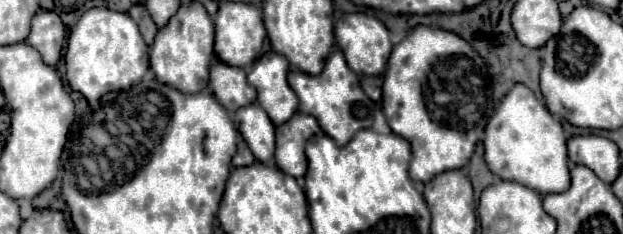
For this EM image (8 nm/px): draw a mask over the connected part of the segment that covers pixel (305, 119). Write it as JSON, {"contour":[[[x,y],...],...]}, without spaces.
{"contour":[[[295,112],[291,120],[277,126],[277,148],[275,148],[275,162],[277,166],[293,176],[301,178],[307,172],[307,158],[305,158],[305,142],[319,132],[319,124],[313,116]]]}

